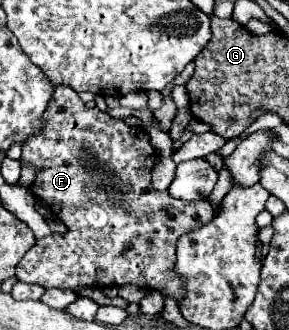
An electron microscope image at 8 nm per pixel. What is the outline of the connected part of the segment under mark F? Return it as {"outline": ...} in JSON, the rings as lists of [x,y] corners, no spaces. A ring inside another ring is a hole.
{"outline":[[[56,87],[54,89],[54,99],[48,107],[48,111],[44,113],[44,129],[30,137],[24,145],[22,145],[22,159],[28,161],[28,163],[34,163],[36,167],[36,181],[34,185],[30,187],[30,191],[44,199],[48,205],[50,205],[50,211],[54,217],[60,217],[60,221],[66,223],[68,231],[66,233],[50,233],[42,239],[36,241],[36,245],[24,255],[24,259],[18,263],[16,267],[16,277],[18,281],[24,281],[24,283],[38,283],[46,289],[50,287],[58,287],[58,289],[72,289],[76,291],[76,287],[88,287],[88,285],[94,285],[94,287],[108,287],[108,285],[138,285],[142,289],[158,289],[158,291],[164,291],[164,293],[170,293],[176,301],[182,299],[184,295],[184,283],[180,283],[178,275],[174,273],[174,263],[176,263],[176,241],[180,235],[188,233],[188,231],[194,231],[198,227],[202,227],[204,223],[208,223],[214,215],[214,209],[210,207],[208,201],[196,201],[196,203],[184,203],[180,199],[174,199],[168,195],[168,191],[156,191],[150,183],[150,169],[154,167],[156,163],[156,153],[154,153],[154,147],[150,145],[150,135],[146,131],[142,131],[140,127],[130,127],[126,125],[124,121],[118,121],[118,119],[112,119],[108,117],[106,113],[98,111],[98,109],[86,109],[86,105],[82,103],[82,99],[78,97],[76,91],[72,91],[70,87]]]}

